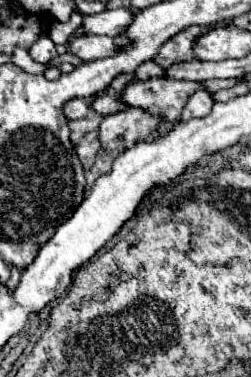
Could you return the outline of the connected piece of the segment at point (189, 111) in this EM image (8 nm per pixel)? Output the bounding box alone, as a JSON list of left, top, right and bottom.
[179,91,213,121]

